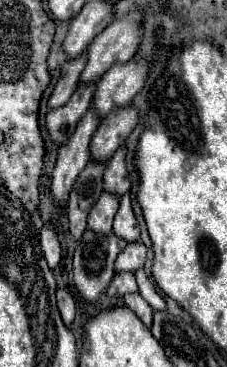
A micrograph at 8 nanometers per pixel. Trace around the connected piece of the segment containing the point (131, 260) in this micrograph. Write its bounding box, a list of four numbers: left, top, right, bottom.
[116,241,146,273]

